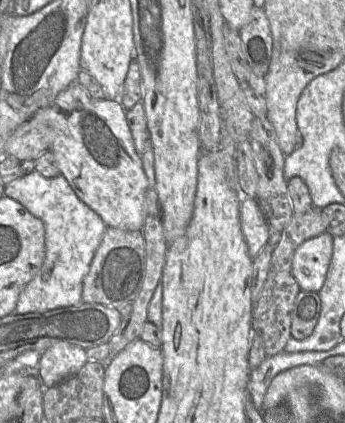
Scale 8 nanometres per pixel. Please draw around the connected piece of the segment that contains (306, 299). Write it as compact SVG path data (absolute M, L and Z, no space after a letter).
M300 290L291 312L291 337L305 340L314 331L321 313L321 299L316 292Z

